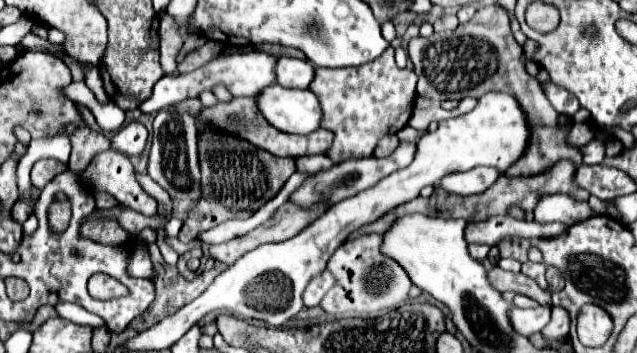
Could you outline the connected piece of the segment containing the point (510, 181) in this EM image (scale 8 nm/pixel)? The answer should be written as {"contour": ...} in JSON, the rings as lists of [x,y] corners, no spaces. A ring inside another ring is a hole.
{"contour":[[[558,160],[554,166],[550,166],[548,170],[540,172],[540,174],[532,174],[532,176],[522,176],[522,178],[512,178],[512,176],[500,176],[486,192],[482,194],[474,194],[474,196],[458,196],[458,194],[450,194],[442,188],[434,188],[434,194],[430,198],[416,198],[412,202],[406,202],[402,206],[398,206],[394,212],[382,216],[380,220],[376,220],[374,224],[370,226],[364,226],[360,228],[358,232],[354,232],[350,238],[356,238],[360,232],[384,232],[388,224],[394,222],[394,218],[398,216],[406,216],[406,214],[426,214],[426,216],[442,216],[442,218],[472,218],[472,222],[478,222],[478,220],[486,220],[488,216],[496,216],[496,214],[506,214],[506,210],[512,206],[512,204],[520,204],[524,210],[534,210],[534,200],[538,196],[544,196],[544,194],[570,194],[574,196],[576,200],[588,200],[588,192],[584,192],[576,182],[574,182],[574,172],[576,172],[576,166],[570,162],[570,160]]]}

